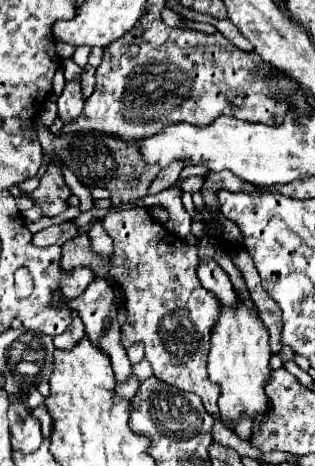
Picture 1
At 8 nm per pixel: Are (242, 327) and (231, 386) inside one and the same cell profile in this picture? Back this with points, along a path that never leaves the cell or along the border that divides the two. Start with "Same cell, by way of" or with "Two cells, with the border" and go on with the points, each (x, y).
Same cell, by way of (242, 336)

